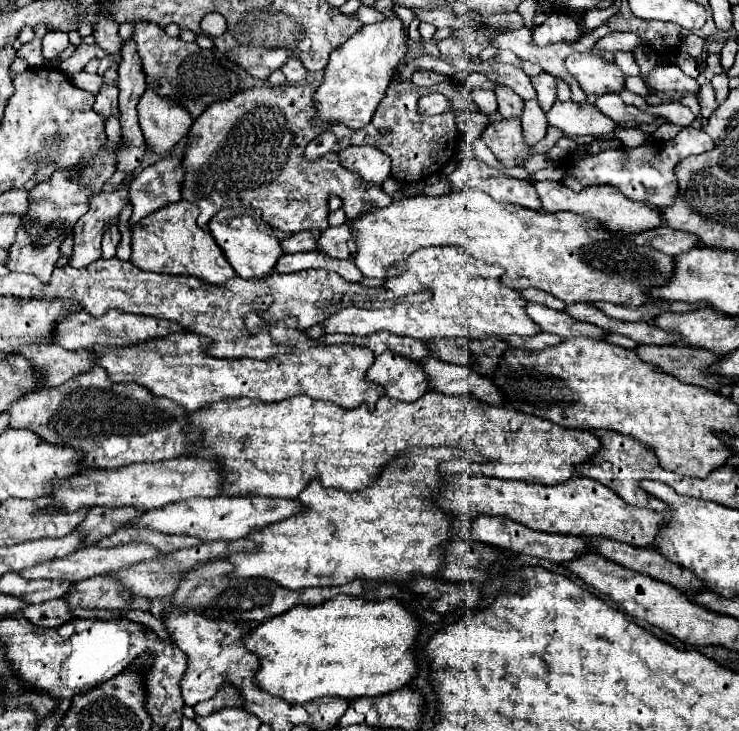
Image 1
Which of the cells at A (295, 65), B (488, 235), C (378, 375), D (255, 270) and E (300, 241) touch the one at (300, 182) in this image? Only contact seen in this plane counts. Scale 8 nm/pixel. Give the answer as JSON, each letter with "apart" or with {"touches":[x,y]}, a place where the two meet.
{"A":{"touches":[295,83]},"B":{"touches":[366,210]},"C":"apart","D":{"touches":[217,212]},"E":{"touches":[308,230]}}

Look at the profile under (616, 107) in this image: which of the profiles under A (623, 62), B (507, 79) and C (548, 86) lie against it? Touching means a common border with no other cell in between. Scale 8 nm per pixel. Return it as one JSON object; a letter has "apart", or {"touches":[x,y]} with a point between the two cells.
{"A":"apart","B":"apart","C":"apart"}

